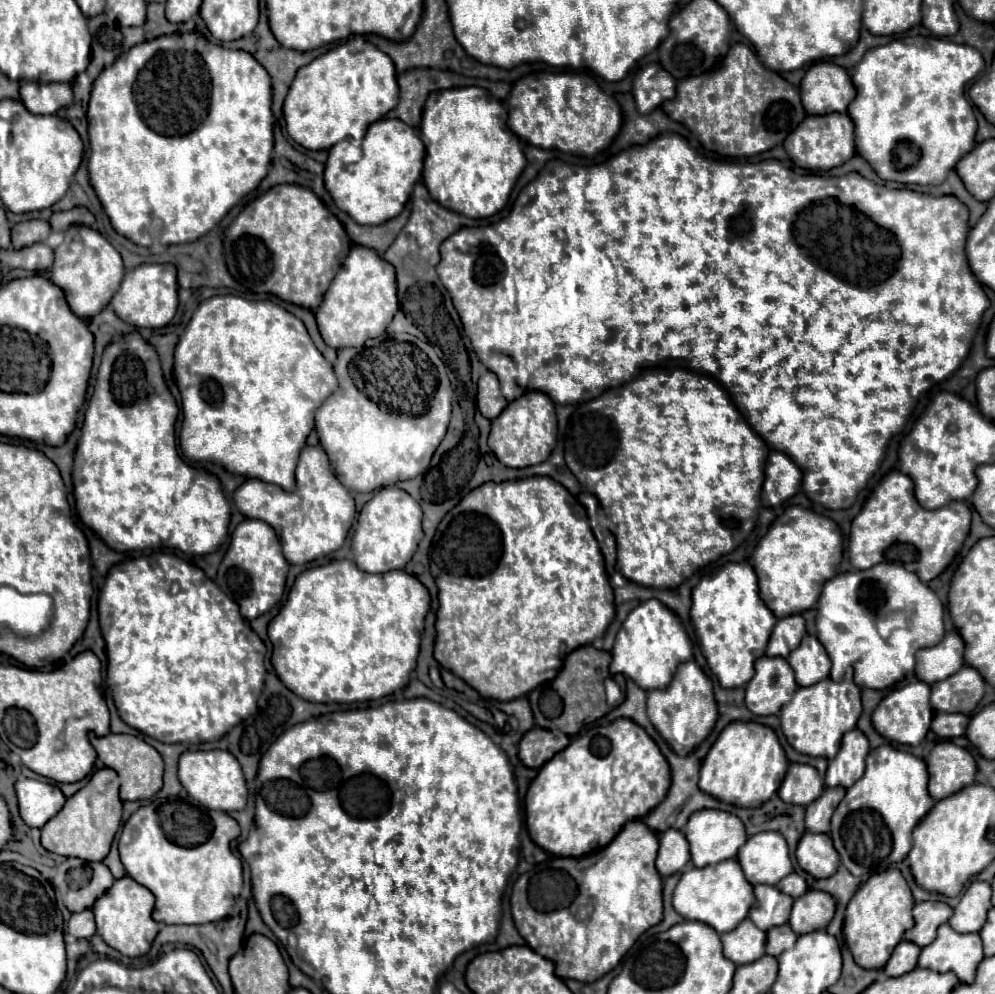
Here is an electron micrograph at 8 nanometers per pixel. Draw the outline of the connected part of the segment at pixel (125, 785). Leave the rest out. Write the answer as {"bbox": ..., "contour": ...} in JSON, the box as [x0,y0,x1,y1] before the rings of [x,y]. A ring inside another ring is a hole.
{"bbox":[92,733,164,801],"contour":[[[108,733],[104,737],[92,737],[92,745],[98,751],[98,759],[114,769],[120,777],[120,799],[134,801],[134,799],[148,799],[162,787],[162,773],[164,773],[164,761],[160,753],[148,745],[144,739],[136,735],[116,735]]]}

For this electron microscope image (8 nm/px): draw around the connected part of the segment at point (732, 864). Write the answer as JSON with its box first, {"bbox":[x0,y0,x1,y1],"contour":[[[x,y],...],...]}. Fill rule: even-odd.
{"bbox":[674,859,754,933],"contour":[[[736,859],[720,861],[716,865],[706,867],[684,869],[674,889],[674,909],[684,919],[712,925],[718,933],[736,929],[736,925],[740,925],[740,921],[746,919],[752,905],[754,905],[752,885],[748,885],[744,873],[740,873],[740,863]]]}

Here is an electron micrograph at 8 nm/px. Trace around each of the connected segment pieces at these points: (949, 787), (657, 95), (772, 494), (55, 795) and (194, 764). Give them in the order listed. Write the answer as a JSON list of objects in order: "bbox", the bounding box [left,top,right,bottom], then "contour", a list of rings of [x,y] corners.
[{"bbox":[926,741,976,801],"contour":[[[952,741],[936,743],[936,747],[930,751],[926,759],[926,765],[930,773],[928,793],[936,801],[974,783],[976,775],[974,757],[964,747],[958,747]]]},{"bbox":[634,63,676,113],"contour":[[[650,63],[646,69],[642,69],[636,77],[634,77],[634,99],[636,99],[636,107],[640,113],[650,113],[656,107],[660,107],[666,99],[672,99],[676,95],[676,81],[674,77],[666,71],[660,69],[660,63]]]},{"bbox":[762,451,802,507],"contour":[[[772,451],[768,455],[764,473],[766,473],[766,479],[762,485],[762,495],[770,507],[784,503],[800,489],[802,473],[798,465],[780,451]]]},{"bbox":[16,777,66,827],"contour":[[[20,777],[16,781],[20,817],[28,827],[42,827],[64,805],[66,797],[54,783]]]},{"bbox":[178,749,246,811],"contour":[[[210,749],[210,751],[184,751],[180,755],[180,767],[178,767],[178,777],[184,789],[188,791],[190,797],[200,801],[206,809],[216,809],[216,811],[236,811],[246,807],[246,779],[240,769],[240,763],[232,753],[224,749]]]}]

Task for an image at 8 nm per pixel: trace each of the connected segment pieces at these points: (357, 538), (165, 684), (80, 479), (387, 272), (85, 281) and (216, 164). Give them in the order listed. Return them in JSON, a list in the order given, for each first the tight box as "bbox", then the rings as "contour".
[{"bbox":[352,487,422,573],"contour":[[[384,487],[362,507],[352,535],[352,553],[356,565],[366,573],[386,573],[402,569],[414,555],[422,531],[422,509],[418,501],[398,487]]]},{"bbox":[98,553,266,743],"contour":[[[152,553],[150,557],[134,557],[128,561],[122,561],[114,565],[104,581],[104,587],[98,597],[98,617],[100,617],[100,629],[106,641],[106,653],[108,653],[108,673],[106,673],[106,685],[112,691],[116,709],[122,717],[124,723],[130,727],[142,731],[148,737],[154,737],[162,743],[202,743],[202,741],[216,741],[224,737],[234,725],[238,725],[244,717],[256,713],[256,699],[262,693],[264,687],[264,655],[266,655],[266,645],[262,639],[252,631],[248,621],[244,619],[242,625],[242,615],[238,611],[238,605],[228,599],[226,593],[222,593],[206,575],[202,569],[196,565],[168,553]]]},{"bbox":[72,331,230,555],"contour":[[[138,331],[126,333],[126,335],[122,335],[120,341],[110,343],[104,349],[104,355],[102,355],[102,363],[100,363],[100,369],[98,369],[98,383],[96,383],[94,395],[90,399],[90,405],[86,409],[82,437],[80,437],[78,447],[76,447],[72,471],[76,513],[78,513],[80,521],[84,525],[88,525],[90,529],[94,529],[110,549],[116,549],[116,551],[136,551],[136,549],[152,549],[152,547],[170,547],[170,549],[180,549],[186,555],[206,555],[206,553],[214,553],[226,541],[228,523],[230,523],[230,503],[224,497],[224,491],[222,491],[222,485],[220,485],[218,477],[212,477],[212,473],[206,471],[206,469],[188,465],[178,455],[178,449],[176,449],[176,443],[174,443],[174,423],[176,423],[176,417],[178,417],[178,405],[176,405],[176,399],[172,397],[170,389],[166,387],[166,381],[162,377],[160,357],[158,357],[154,345],[148,343]]]},{"bbox":[316,245,398,349],"contour":[[[354,245],[344,259],[338,275],[330,283],[322,305],[316,311],[316,321],[322,339],[334,349],[360,347],[366,339],[380,337],[398,309],[396,273],[374,249]]]},{"bbox":[50,225,124,319],"contour":[[[86,225],[68,227],[62,245],[56,247],[54,253],[55,259],[50,269],[50,281],[64,291],[70,309],[80,319],[90,319],[98,315],[110,303],[112,293],[116,293],[124,277],[120,253],[96,229],[86,227]]]},{"bbox":[88,33,274,247],"contour":[[[174,33],[162,35],[152,41],[144,41],[134,45],[126,55],[118,57],[114,65],[106,67],[92,87],[92,97],[88,103],[88,137],[90,137],[90,159],[88,159],[88,173],[90,183],[102,201],[106,215],[112,221],[112,227],[134,241],[136,245],[150,247],[154,241],[158,243],[188,243],[196,241],[206,235],[214,225],[222,221],[222,217],[250,191],[258,187],[258,183],[266,177],[270,155],[274,147],[272,135],[272,81],[268,71],[248,53],[248,51],[234,51],[222,45],[214,45],[204,39],[202,33]]]}]

